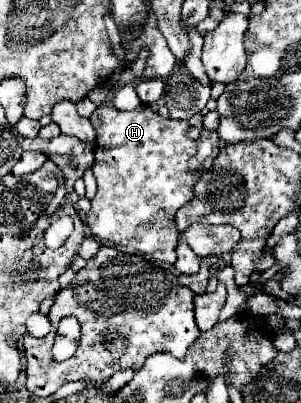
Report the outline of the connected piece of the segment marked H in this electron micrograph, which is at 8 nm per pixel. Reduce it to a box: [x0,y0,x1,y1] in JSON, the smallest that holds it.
[86,103,214,265]

